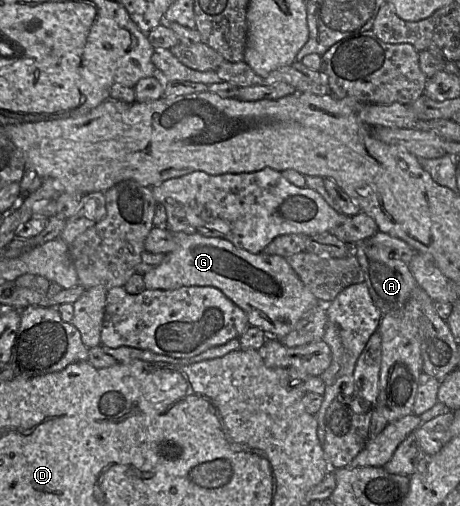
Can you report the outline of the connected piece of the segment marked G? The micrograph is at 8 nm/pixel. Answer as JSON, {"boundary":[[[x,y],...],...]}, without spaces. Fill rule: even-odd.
{"boundary":[[[199,233],[172,234],[176,241],[176,248],[165,254],[158,266],[143,274],[144,285],[147,289],[173,290],[183,286],[215,287],[247,314],[250,326],[258,327],[265,332],[265,339],[268,335],[274,335],[277,340],[291,332],[303,316],[320,303],[303,284],[285,257],[269,255],[263,251],[258,254],[250,253],[236,247],[228,240]]]}

